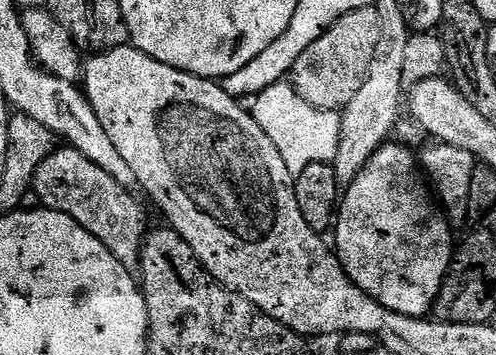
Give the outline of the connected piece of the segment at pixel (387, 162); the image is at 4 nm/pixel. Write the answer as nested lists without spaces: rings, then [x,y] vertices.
[[[389,140],[366,160],[358,176],[354,176],[352,183],[343,191],[344,203],[341,206],[339,203],[334,218],[334,249],[350,280],[354,280],[362,292],[378,300],[378,304],[390,312],[411,318],[425,317],[435,307],[436,297],[442,288],[444,277],[448,275],[448,265],[452,263],[454,253],[453,227],[438,209],[429,187],[422,178],[420,183],[419,177],[421,178],[417,155],[411,154],[406,147],[399,146],[396,140]]]

